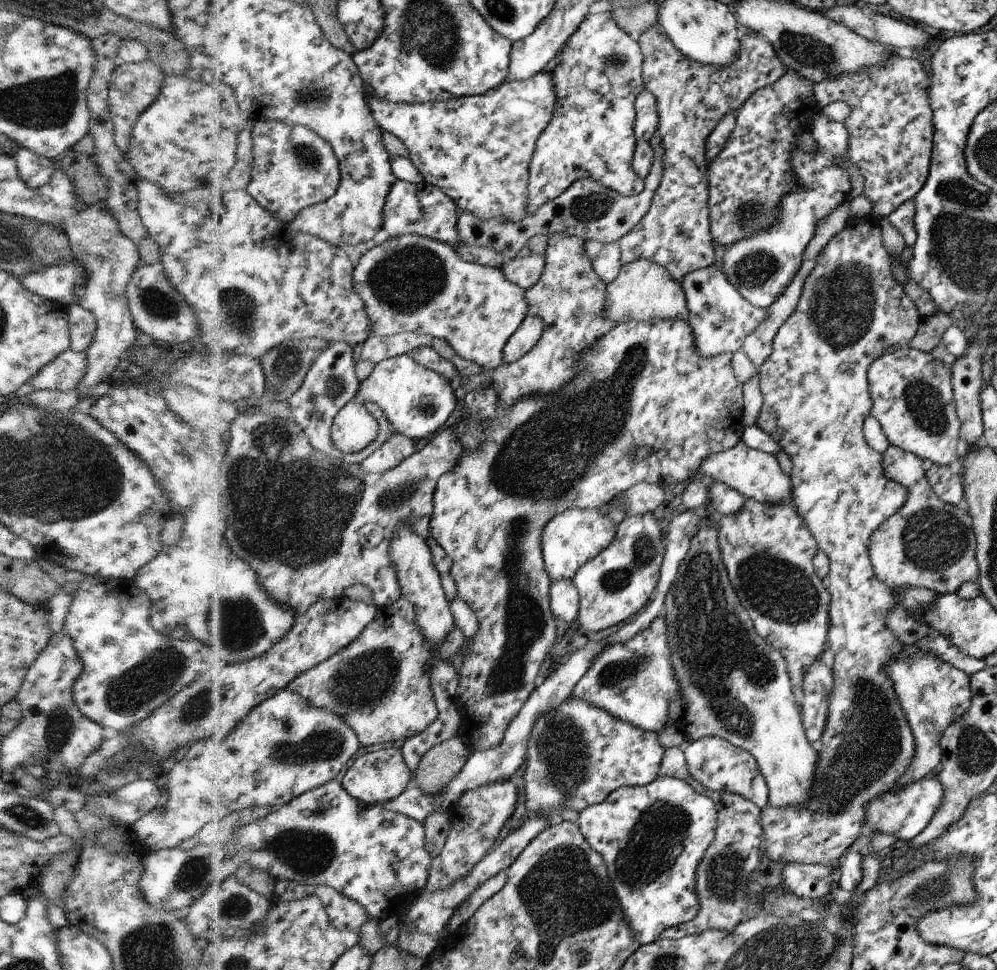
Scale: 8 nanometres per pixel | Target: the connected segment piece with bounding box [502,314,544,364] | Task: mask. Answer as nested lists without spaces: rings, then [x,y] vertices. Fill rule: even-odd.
[[[528,314],[519,330],[503,348],[503,364],[515,363],[539,343],[544,323],[541,316]]]

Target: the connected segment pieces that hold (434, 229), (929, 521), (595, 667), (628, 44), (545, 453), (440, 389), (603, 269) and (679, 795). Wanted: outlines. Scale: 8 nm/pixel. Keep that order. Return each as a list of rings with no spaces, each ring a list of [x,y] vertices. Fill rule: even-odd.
[[[398,179],[395,187],[392,188],[391,195],[388,196],[388,206],[385,210],[385,230],[391,237],[419,234],[447,242],[457,248],[464,246],[464,242],[460,242],[461,213],[459,205],[456,204],[452,196],[443,192],[443,189],[432,186],[428,181],[414,184]]]
[[[889,445],[884,452],[884,476],[908,489],[907,504],[875,530],[870,540],[870,558],[876,576],[890,588],[922,587],[937,595],[956,593],[964,582],[979,576],[976,560],[974,521],[970,513],[948,504],[927,479],[927,465],[919,456],[899,446]]]
[[[661,613],[652,624],[626,642],[608,644],[592,662],[588,672],[578,680],[572,698],[584,700],[610,712],[616,719],[628,721],[648,731],[661,730],[669,723],[669,703],[683,700],[680,682],[670,658],[667,618]]]
[[[612,12],[588,14],[564,50],[556,55],[552,80],[556,84],[556,110],[548,126],[536,143],[528,179],[528,216],[532,216],[543,204],[563,195],[576,181],[592,178],[622,196],[636,196],[644,190],[644,180],[632,168],[636,150],[634,102],[645,89],[643,80],[642,46],[620,24],[614,22]]]
[[[644,320],[625,321],[612,328],[608,334],[604,334],[592,348],[586,348],[582,351],[580,360],[576,362],[576,374],[574,378],[560,388],[558,392],[544,394],[544,396],[526,396],[514,402],[510,408],[500,404],[500,397],[496,390],[491,386],[466,392],[464,397],[464,410],[462,414],[468,414],[460,418],[456,424],[456,434],[460,436],[460,444],[464,444],[464,456],[460,464],[447,475],[444,475],[439,482],[439,488],[435,496],[435,512],[432,518],[432,532],[436,540],[446,549],[448,555],[455,560],[455,567],[452,574],[457,580],[459,588],[459,600],[470,606],[470,610],[476,614],[478,620],[478,630],[472,640],[466,640],[466,653],[463,654],[461,664],[458,664],[460,673],[460,732],[459,737],[468,748],[470,754],[484,752],[490,748],[498,748],[503,743],[504,736],[507,735],[508,728],[511,727],[512,720],[523,710],[524,704],[531,698],[532,690],[536,688],[538,682],[538,672],[548,658],[548,652],[552,650],[556,638],[558,638],[558,628],[554,622],[554,616],[550,612],[550,593],[552,580],[548,578],[548,573],[544,570],[543,548],[540,540],[543,536],[544,528],[548,522],[556,515],[571,508],[594,508],[602,509],[606,506],[616,494],[627,491],[631,486],[639,482],[650,482],[665,486],[674,486],[678,482],[688,480],[690,476],[698,473],[700,464],[708,459],[708,456],[728,450],[736,446],[738,442],[747,434],[746,424],[744,424],[744,406],[742,400],[742,384],[735,375],[735,369],[732,368],[732,353],[724,352],[718,356],[704,358],[696,350],[695,330],[687,320]],[[649,446],[652,454],[644,458],[642,462],[634,462],[630,454],[634,455],[634,450]]]
[[[411,353],[398,354],[380,362],[371,375],[363,381],[356,400],[376,402],[387,414],[396,433],[404,434],[417,442],[426,443],[428,438],[440,432],[452,418],[459,390],[454,390],[450,379],[416,360]]]
[[[587,240],[584,248],[587,249],[588,256],[592,258],[595,271],[598,273],[600,280],[603,280],[605,285],[614,282],[622,267],[619,243]]]
[[[658,776],[646,786],[617,788],[603,803],[579,812],[577,823],[588,844],[591,844],[606,862],[616,896],[624,912],[624,921],[632,932],[636,932],[636,940],[640,940],[640,944],[656,942],[662,938],[667,928],[686,924],[699,915],[696,871],[711,847],[712,840],[716,838],[719,812],[715,801],[696,792],[685,780]]]

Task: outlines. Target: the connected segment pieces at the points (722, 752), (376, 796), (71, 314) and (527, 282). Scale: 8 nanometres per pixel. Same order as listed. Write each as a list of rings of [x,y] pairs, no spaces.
[[[718,736],[688,741],[682,749],[690,776],[706,789],[738,794],[760,808],[768,805],[768,785],[760,772],[756,759],[746,749],[734,746],[728,740]]]
[[[389,747],[362,755],[345,774],[343,785],[352,796],[366,804],[385,804],[400,798],[414,785],[415,774],[404,756],[403,747]]]
[[[70,305],[67,309],[70,326],[70,350],[84,352],[90,346],[97,324],[94,315],[82,305]]]
[[[524,252],[512,260],[503,261],[501,268],[508,282],[526,290],[540,280],[544,266],[546,266],[544,252],[539,254]]]

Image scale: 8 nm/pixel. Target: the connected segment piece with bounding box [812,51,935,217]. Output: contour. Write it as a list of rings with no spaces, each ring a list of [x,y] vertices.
[[[897,51],[884,66],[866,66],[858,72],[842,74],[834,80],[822,80],[812,92],[821,108],[836,100],[844,100],[850,106],[850,116],[843,122],[851,136],[848,140],[849,158],[864,176],[862,195],[870,200],[873,214],[878,217],[888,217],[900,204],[913,199],[928,178],[935,129],[930,103],[931,86],[930,76],[926,76],[922,64],[907,53]]]

